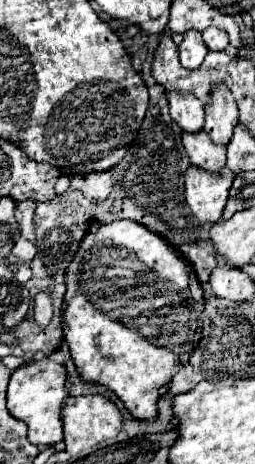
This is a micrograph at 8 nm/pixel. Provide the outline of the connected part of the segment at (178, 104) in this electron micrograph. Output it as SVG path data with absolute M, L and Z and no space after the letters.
M167 90L167 100L171 108L171 118L185 132L199 132L203 128L203 104L195 94Z

